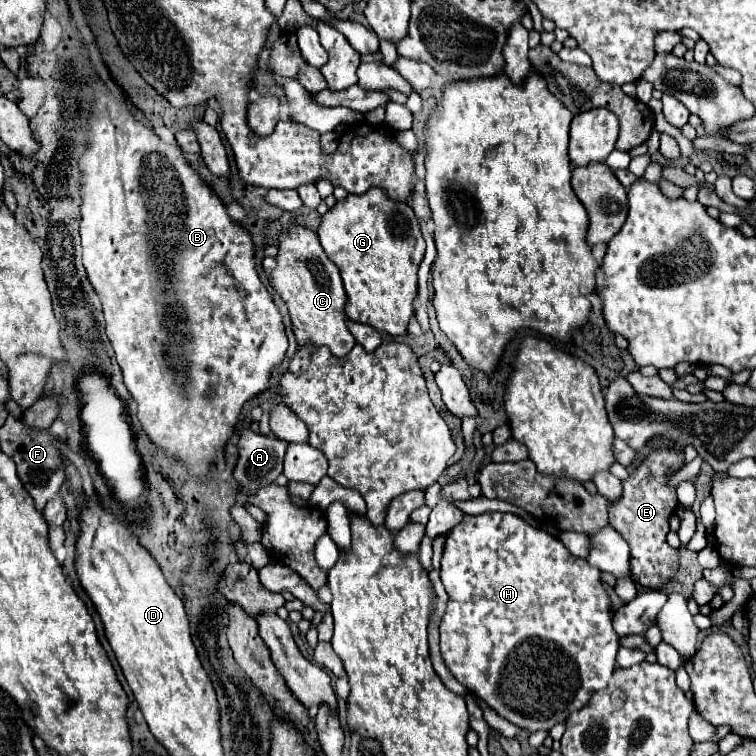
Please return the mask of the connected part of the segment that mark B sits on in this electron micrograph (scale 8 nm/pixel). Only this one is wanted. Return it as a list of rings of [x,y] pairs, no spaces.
[[[96,79],[94,85],[96,99],[92,103],[92,119],[90,119],[90,137],[88,137],[88,149],[80,157],[80,171],[82,171],[82,223],[80,223],[80,237],[82,237],[82,261],[88,273],[90,283],[94,285],[106,319],[106,335],[114,347],[116,361],[124,375],[124,385],[132,393],[132,397],[138,403],[138,419],[150,437],[152,443],[162,447],[168,455],[174,455],[180,461],[186,461],[190,467],[190,473],[200,477],[208,471],[210,463],[216,459],[216,449],[224,449],[226,441],[230,439],[234,425],[238,421],[238,415],[242,411],[242,405],[252,399],[256,393],[268,389],[270,371],[274,365],[278,365],[284,359],[284,353],[288,349],[288,339],[284,333],[282,317],[258,279],[256,273],[256,261],[254,261],[254,247],[248,231],[244,231],[238,223],[234,223],[228,213],[224,211],[222,201],[214,195],[210,187],[204,187],[198,173],[192,171],[192,167],[184,161],[182,151],[178,147],[166,145],[152,129],[142,125],[132,111],[106,87],[104,81]]]

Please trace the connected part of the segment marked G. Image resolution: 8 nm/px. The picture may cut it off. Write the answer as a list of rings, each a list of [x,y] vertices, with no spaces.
[[[372,187],[364,195],[350,193],[322,217],[318,239],[326,255],[340,269],[348,295],[348,319],[366,323],[388,335],[404,335],[414,313],[416,271],[426,249],[412,207],[390,201],[380,187]]]

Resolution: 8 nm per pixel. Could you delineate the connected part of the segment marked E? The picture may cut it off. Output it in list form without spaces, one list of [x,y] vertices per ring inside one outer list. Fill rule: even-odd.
[[[656,447],[650,455],[644,457],[644,461],[630,473],[630,477],[626,481],[622,481],[622,495],[618,501],[614,501],[608,509],[610,515],[610,525],[626,539],[626,543],[630,545],[630,573],[634,583],[640,583],[642,587],[650,587],[650,589],[662,589],[678,571],[678,551],[672,549],[666,543],[666,535],[668,535],[668,521],[670,515],[674,515],[676,507],[678,507],[678,497],[676,497],[676,487],[670,485],[670,479],[686,465],[684,459],[684,451],[680,447]]]

